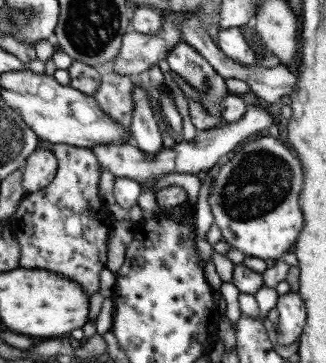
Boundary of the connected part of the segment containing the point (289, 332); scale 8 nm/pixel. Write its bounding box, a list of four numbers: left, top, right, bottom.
[274,292,306,345]

